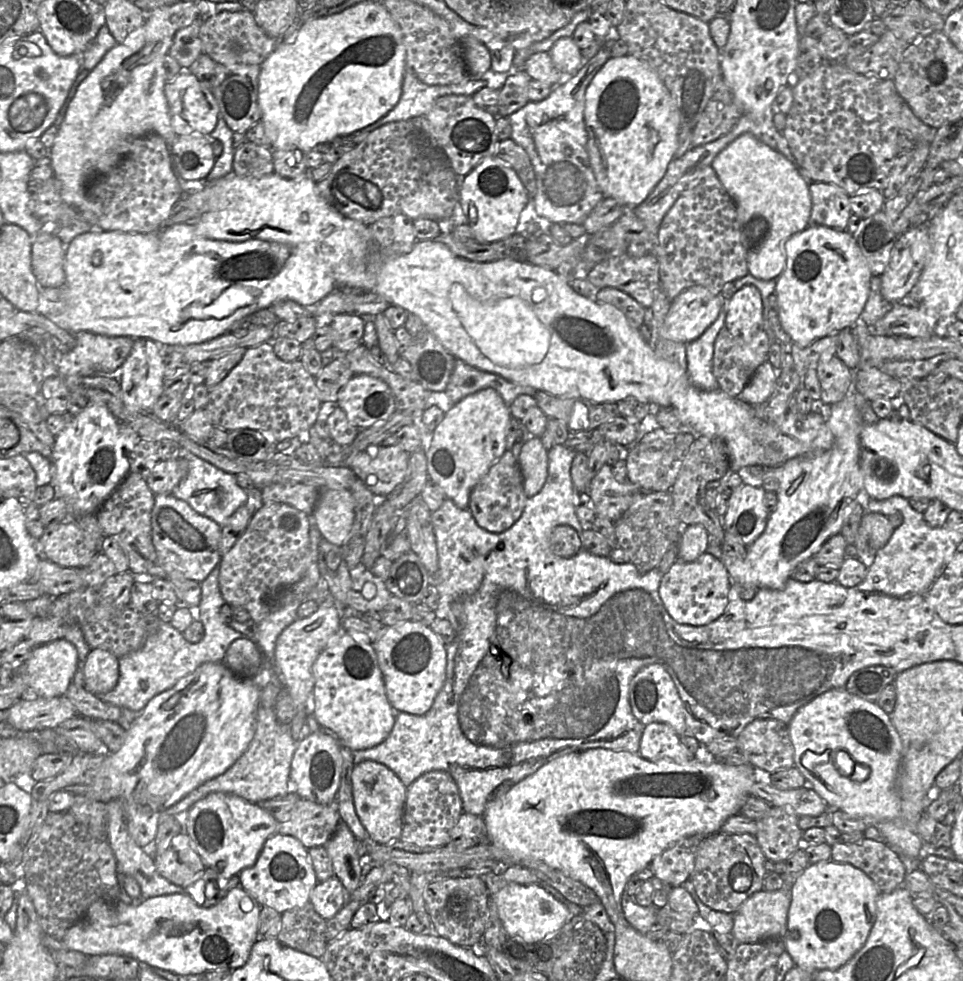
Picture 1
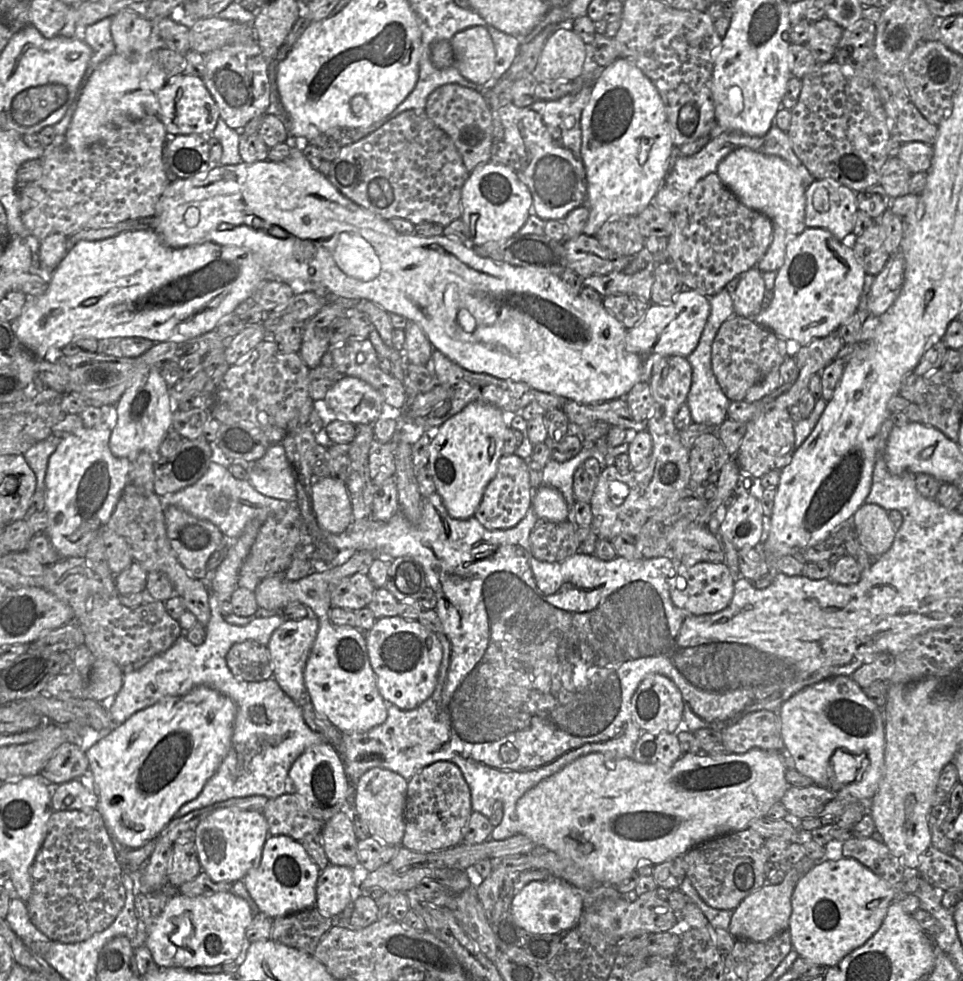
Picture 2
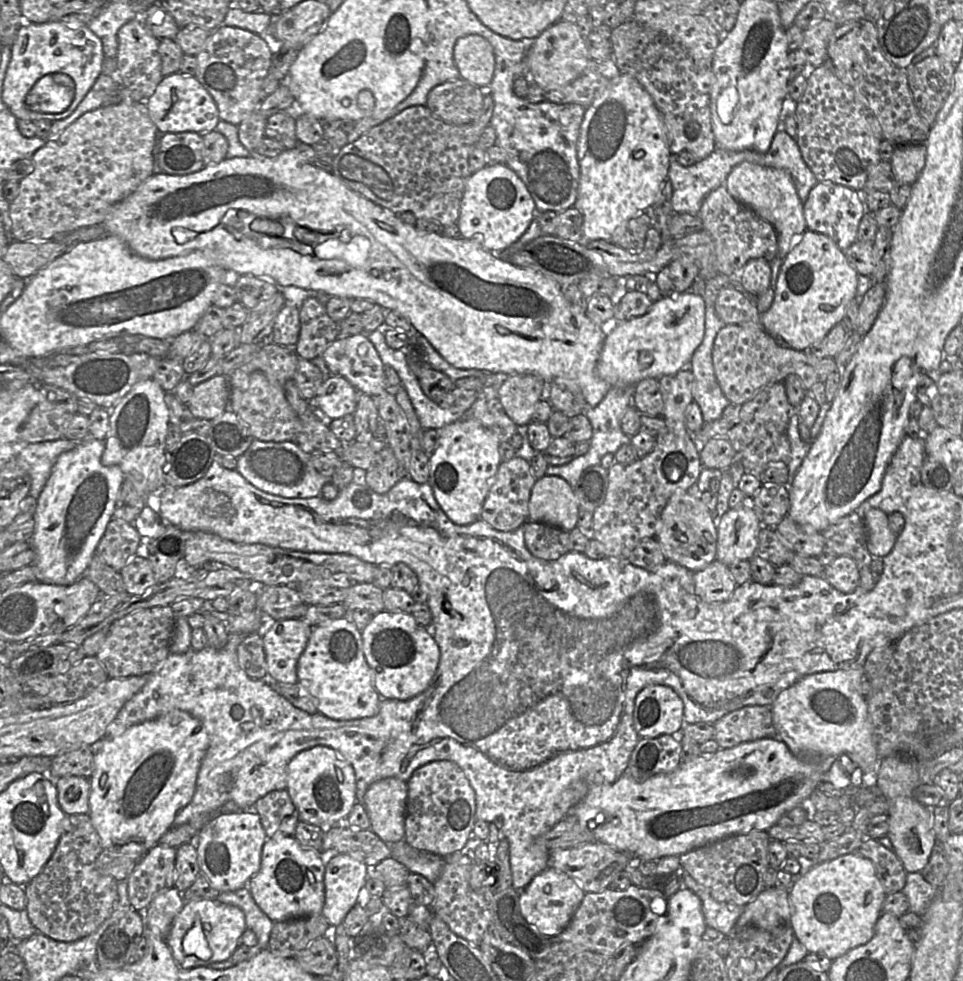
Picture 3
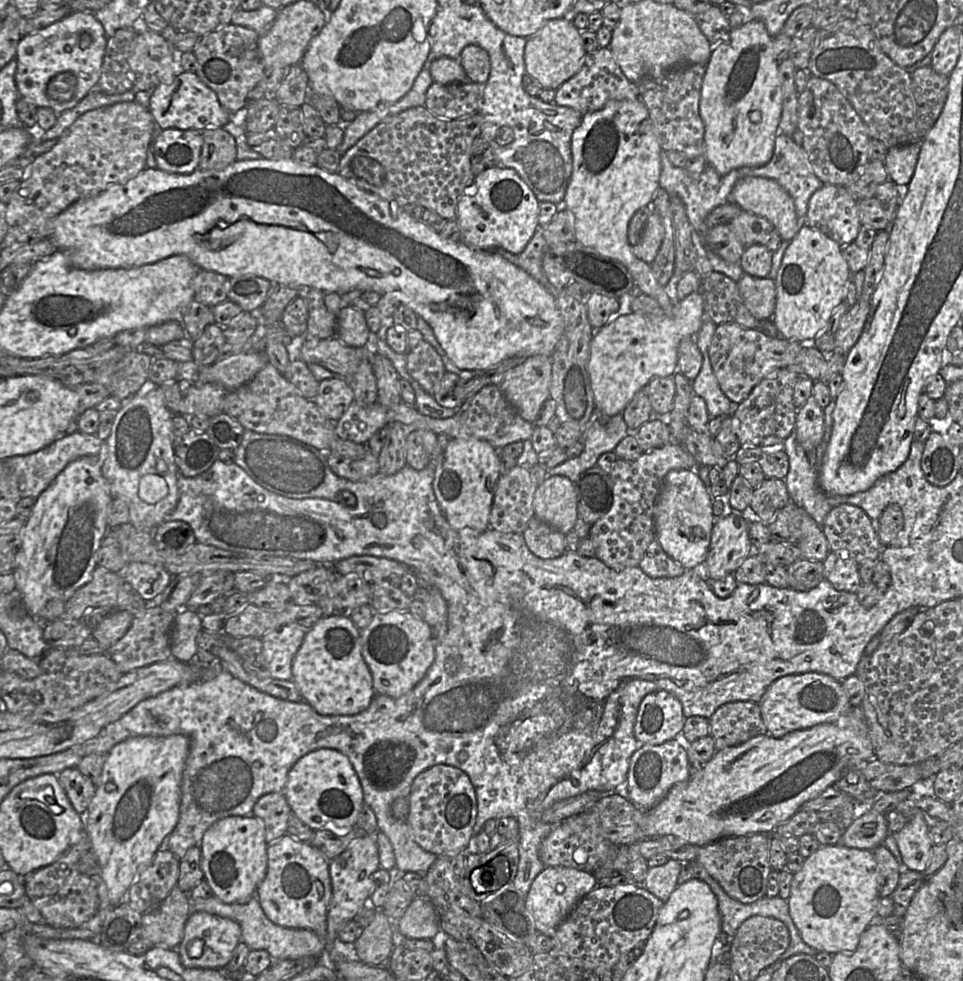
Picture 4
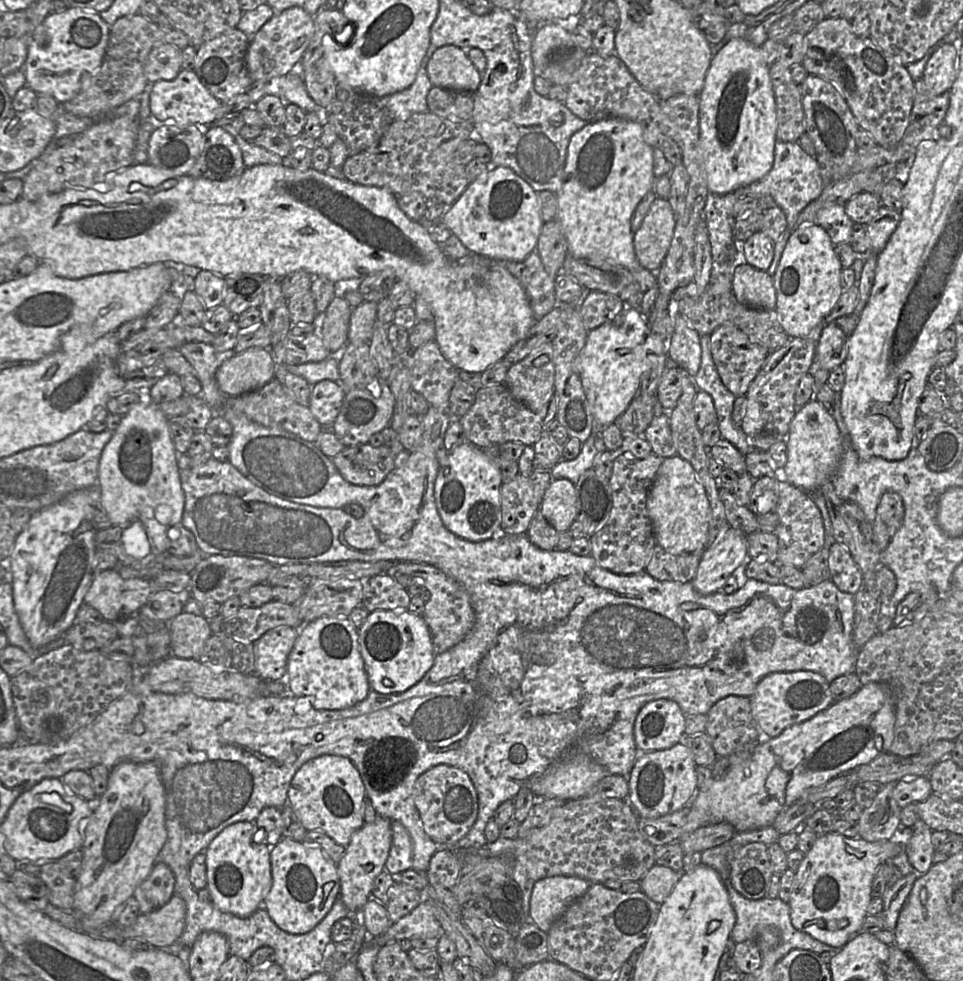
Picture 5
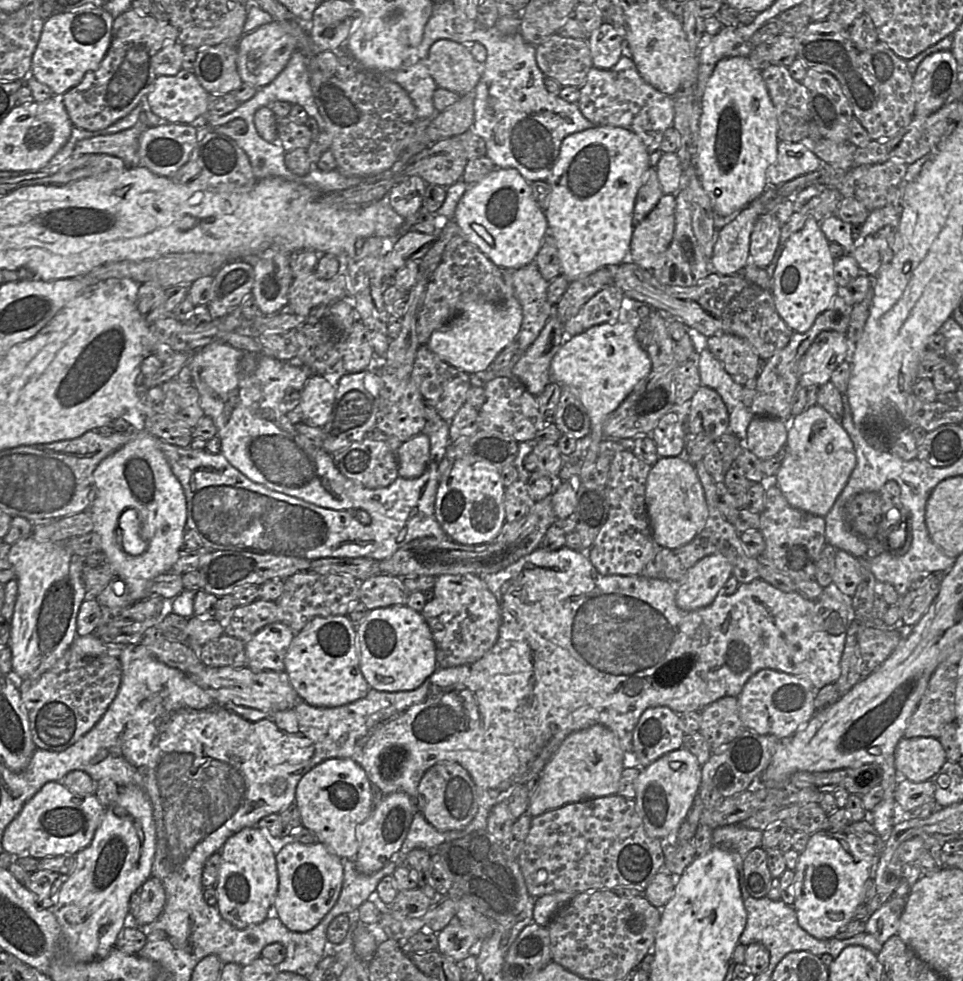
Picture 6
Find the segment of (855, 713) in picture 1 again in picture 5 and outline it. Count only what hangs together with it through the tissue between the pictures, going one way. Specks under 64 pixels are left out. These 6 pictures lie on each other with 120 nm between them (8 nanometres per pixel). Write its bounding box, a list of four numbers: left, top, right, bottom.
[749,670,834,739]

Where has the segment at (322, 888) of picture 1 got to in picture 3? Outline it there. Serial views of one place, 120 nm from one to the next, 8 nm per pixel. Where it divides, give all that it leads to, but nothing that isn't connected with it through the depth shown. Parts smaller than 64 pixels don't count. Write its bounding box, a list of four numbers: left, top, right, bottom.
[322,852,370,926]

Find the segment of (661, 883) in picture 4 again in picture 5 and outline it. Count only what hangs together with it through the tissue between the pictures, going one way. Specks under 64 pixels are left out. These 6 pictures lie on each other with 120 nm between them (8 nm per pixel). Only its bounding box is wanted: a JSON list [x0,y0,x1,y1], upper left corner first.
[640,864,681,905]

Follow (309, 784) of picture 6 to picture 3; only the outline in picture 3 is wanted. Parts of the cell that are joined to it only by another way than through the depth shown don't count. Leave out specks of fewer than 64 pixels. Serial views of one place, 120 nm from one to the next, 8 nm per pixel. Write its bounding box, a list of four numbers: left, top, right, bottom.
[287,746,356,832]

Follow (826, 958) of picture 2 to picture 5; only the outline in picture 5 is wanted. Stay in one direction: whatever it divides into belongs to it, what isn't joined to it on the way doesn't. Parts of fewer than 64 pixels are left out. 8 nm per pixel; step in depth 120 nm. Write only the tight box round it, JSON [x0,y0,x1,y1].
[789,831,902,948]

